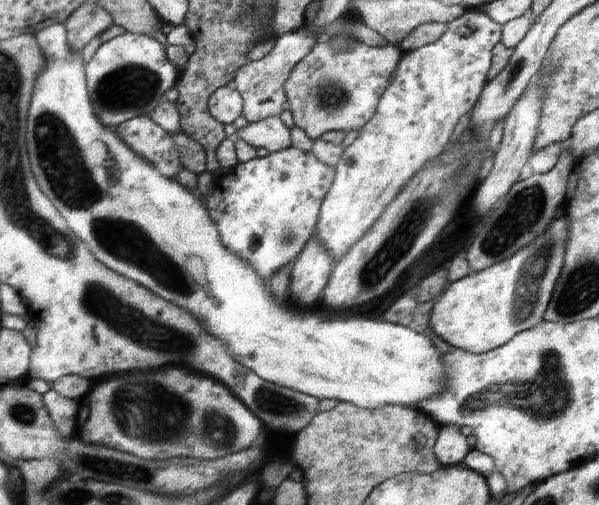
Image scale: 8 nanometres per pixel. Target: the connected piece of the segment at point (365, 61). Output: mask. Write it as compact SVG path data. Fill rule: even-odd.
M326 36L318 38L314 49L292 68L284 83L286 109L292 113L294 125L313 141L331 131L358 131L377 113L381 96L402 57L398 48L392 44L371 47L360 42L350 51L334 51Z

